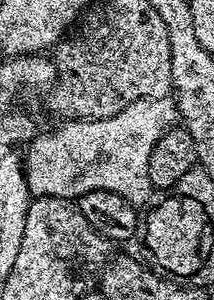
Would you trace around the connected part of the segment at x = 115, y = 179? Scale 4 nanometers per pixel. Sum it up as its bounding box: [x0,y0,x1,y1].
[24,97,179,207]

